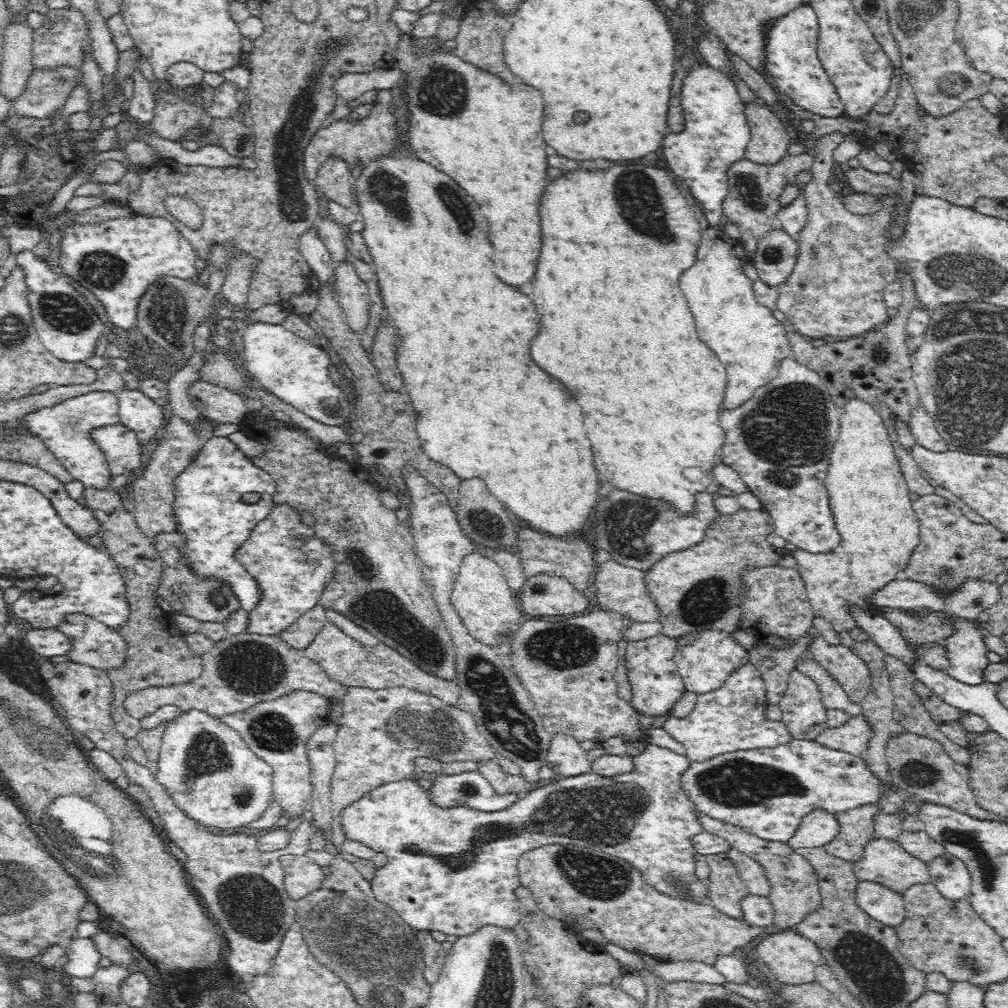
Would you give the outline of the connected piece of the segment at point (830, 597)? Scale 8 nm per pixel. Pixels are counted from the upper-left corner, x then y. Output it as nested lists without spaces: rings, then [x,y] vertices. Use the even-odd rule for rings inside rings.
[[[848,398],[843,402],[839,418],[838,435],[830,450],[828,470],[824,480],[824,485],[827,488],[830,499],[830,508],[835,520],[835,527],[841,536],[840,542],[830,552],[807,552],[798,548],[792,552],[788,552],[788,554],[791,554],[797,560],[796,569],[804,581],[804,588],[806,589],[806,595],[808,595],[808,601],[810,601],[812,613],[816,617],[828,620],[837,634],[858,628],[858,623],[856,623],[856,619],[853,616],[853,609],[850,608],[866,609],[868,613],[870,613],[868,608],[876,608],[873,604],[873,594],[877,590],[884,588],[888,582],[892,582],[892,580],[901,576],[903,567],[906,566],[907,559],[910,558],[912,548],[918,543],[918,517],[916,517],[916,513],[914,512],[912,500],[909,497],[909,488],[905,476],[901,471],[897,456],[895,455],[894,445],[893,439],[889,436],[889,430],[884,426],[882,417],[880,417],[880,414],[874,409],[871,403],[866,402],[862,398]]]

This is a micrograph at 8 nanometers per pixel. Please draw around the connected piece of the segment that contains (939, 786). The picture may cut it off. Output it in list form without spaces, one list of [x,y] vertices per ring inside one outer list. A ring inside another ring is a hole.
[[[911,732],[898,734],[887,741],[885,757],[889,765],[889,779],[895,786],[922,801],[948,806],[972,818],[987,817],[986,811],[976,802],[970,786],[969,766],[956,764],[937,740]]]

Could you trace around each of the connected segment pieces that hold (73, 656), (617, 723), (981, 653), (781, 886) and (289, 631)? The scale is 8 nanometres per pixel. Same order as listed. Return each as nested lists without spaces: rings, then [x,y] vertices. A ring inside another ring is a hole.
[[[72,613],[59,627],[72,644],[68,659],[88,666],[104,669],[123,663],[125,642],[116,629],[90,615]]]
[[[598,606],[575,616],[525,616],[525,622],[519,623],[518,630],[507,645],[512,652],[510,664],[513,672],[522,680],[523,688],[531,697],[549,733],[568,734],[580,743],[591,739],[602,743],[617,735],[621,735],[624,740],[645,739],[646,728],[639,722],[639,712],[635,712],[630,704],[617,696],[617,683],[614,680],[614,670],[617,670],[620,661],[617,650],[625,631],[623,618],[618,610]]]
[[[950,615],[948,626],[951,634],[941,640],[950,667],[945,670],[952,678],[966,685],[980,685],[986,680],[984,670],[989,661],[983,638],[985,634],[976,628],[978,622],[974,619],[962,619]]]
[[[706,816],[700,820],[710,834],[718,834],[719,837],[732,844],[731,848],[748,855],[762,866],[762,874],[766,877],[767,884],[770,885],[767,892],[774,909],[774,930],[793,929],[795,925],[804,920],[807,914],[813,913],[821,907],[821,893],[815,869],[788,842],[761,839],[746,832],[743,828],[724,821],[710,820]],[[708,822],[712,822],[712,824],[708,826]]]
[[[316,604],[310,610],[306,610],[304,614],[300,614],[294,623],[278,634],[278,637],[289,643],[294,649],[301,651],[314,641],[326,624],[324,607]]]

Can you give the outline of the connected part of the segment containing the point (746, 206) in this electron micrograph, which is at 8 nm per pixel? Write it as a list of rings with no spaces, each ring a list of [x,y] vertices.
[[[788,153],[778,163],[770,165],[743,159],[730,166],[727,171],[728,194],[722,204],[722,211],[724,216],[738,226],[741,231],[740,244],[748,254],[754,252],[760,236],[778,228],[776,214],[781,210],[779,198],[784,188],[789,184],[797,184],[802,188],[796,176],[799,172],[810,171],[812,166],[814,166],[814,157],[807,153],[798,156],[790,156]]]

